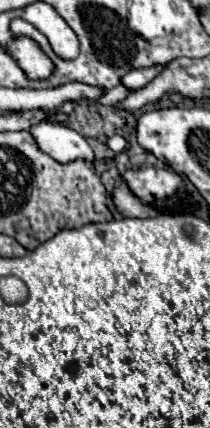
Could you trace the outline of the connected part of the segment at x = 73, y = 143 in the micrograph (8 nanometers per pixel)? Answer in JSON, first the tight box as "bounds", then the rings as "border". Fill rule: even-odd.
{"bounds":[28,122,94,164],"border":[[[40,122],[28,128],[28,132],[32,134],[32,138],[36,140],[38,148],[52,156],[54,160],[66,164],[78,158],[90,160],[94,162],[94,154],[92,148],[88,146],[88,142],[72,128],[62,126],[62,124],[50,124],[50,122]]]}

